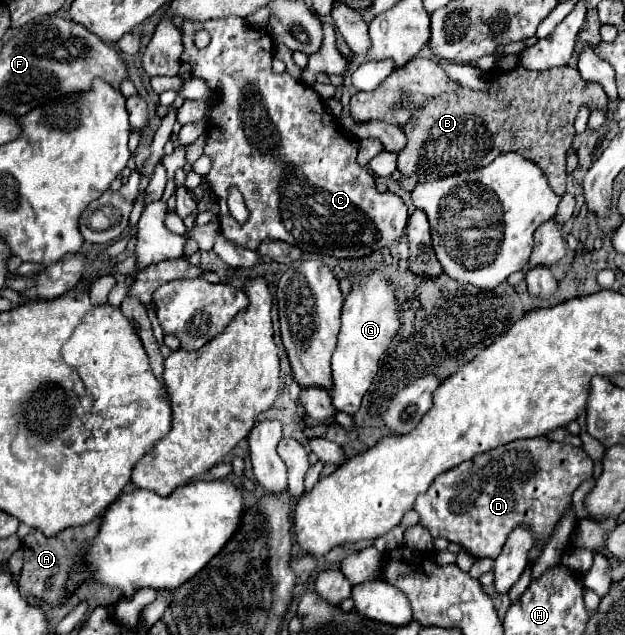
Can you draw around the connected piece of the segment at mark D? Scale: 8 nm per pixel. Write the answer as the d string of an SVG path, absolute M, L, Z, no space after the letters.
M545 436L531 440L515 440L507 446L489 450L487 454L479 454L471 462L459 464L455 470L441 474L427 494L419 496L415 502L415 510L421 516L421 526L425 526L433 538L443 536L449 542L457 542L475 558L497 558L507 540L507 534L519 526L531 526L535 538L549 540L553 526L559 522L565 508L571 504L571 494L577 490L581 482L593 476L593 460L583 452L583 448L575 448L571 444L549 442Z

